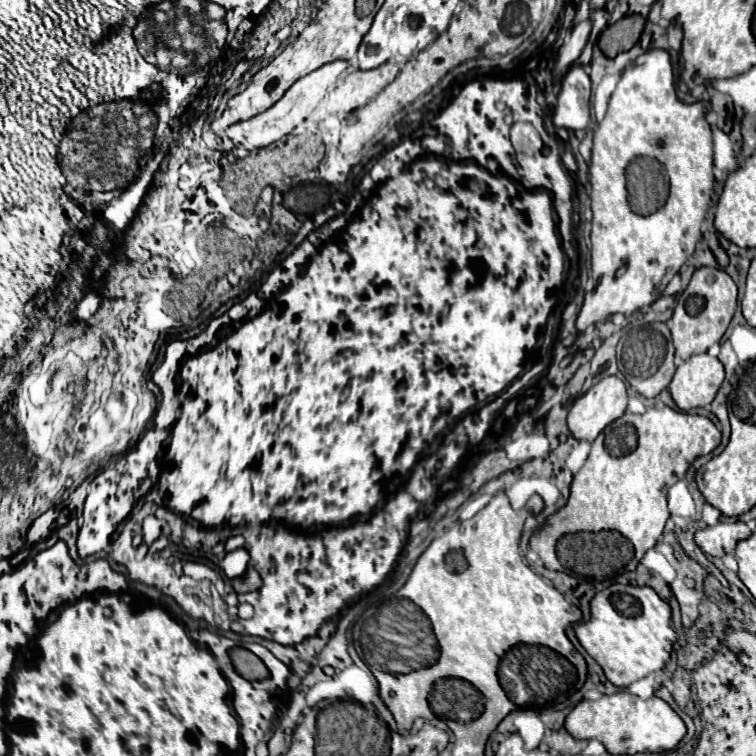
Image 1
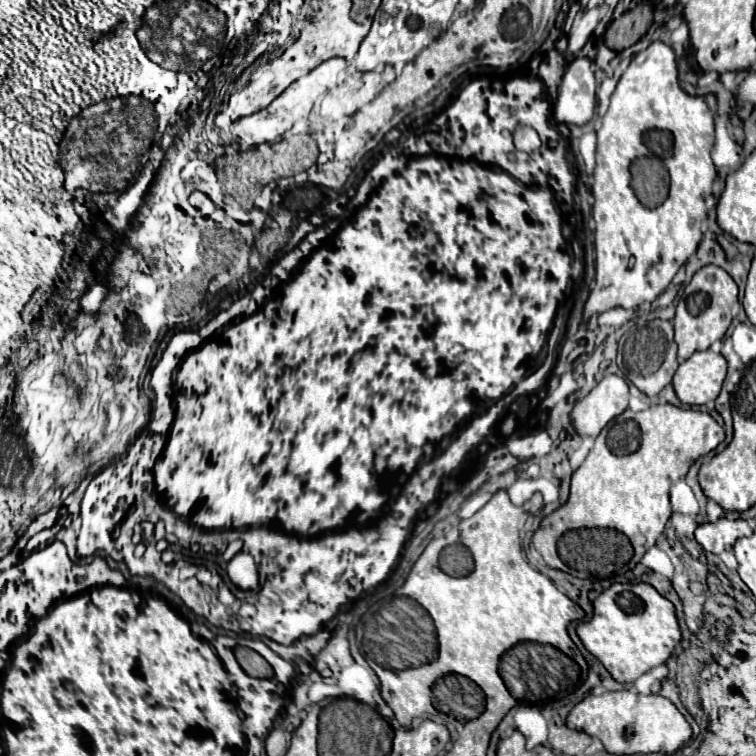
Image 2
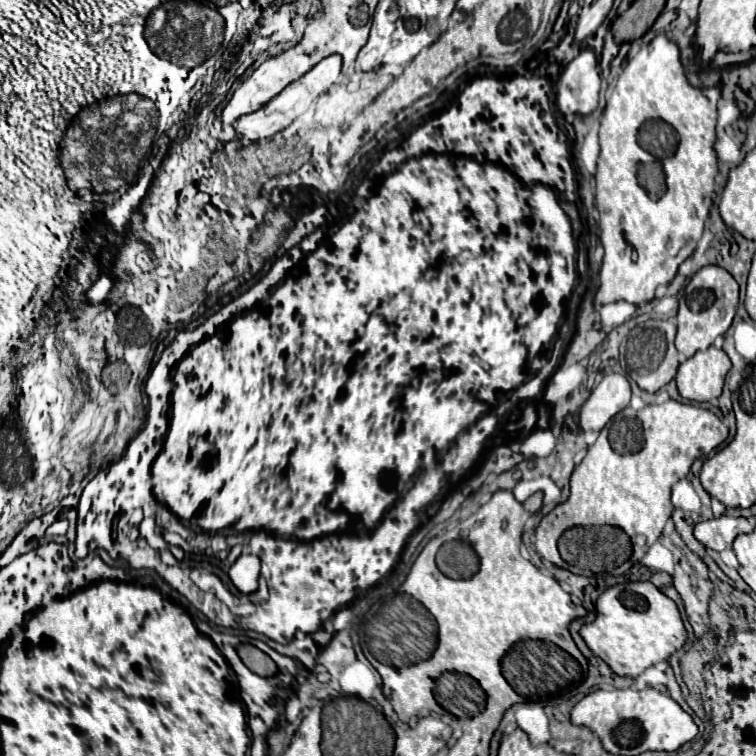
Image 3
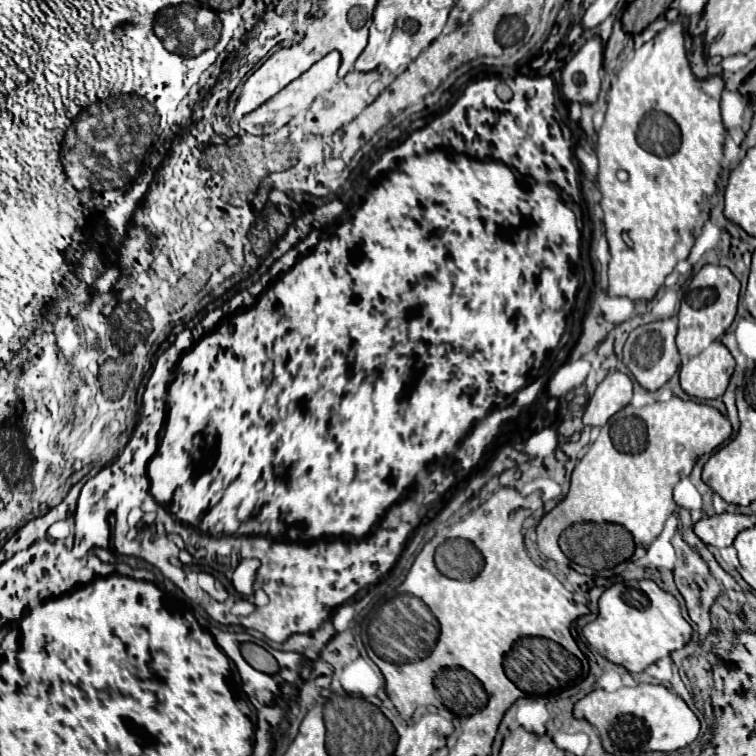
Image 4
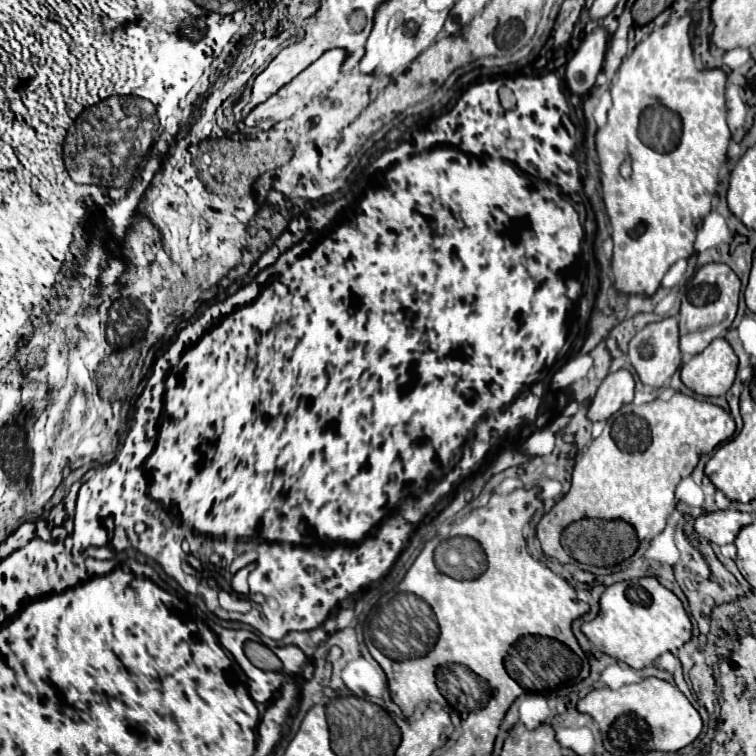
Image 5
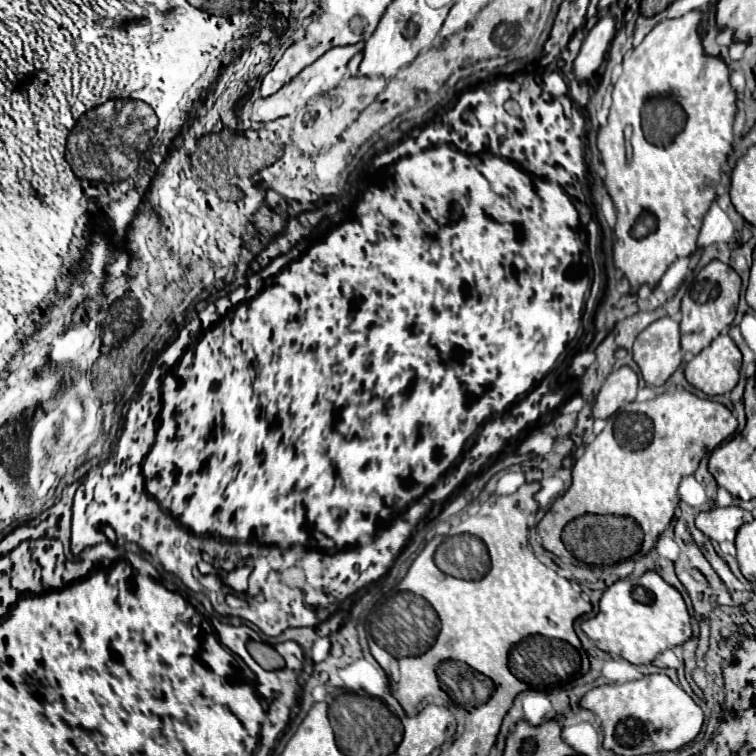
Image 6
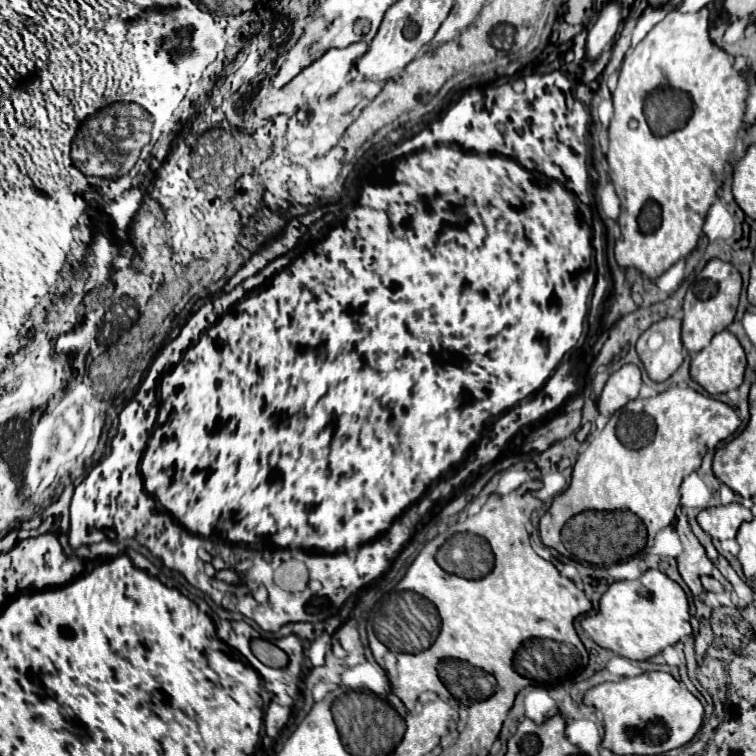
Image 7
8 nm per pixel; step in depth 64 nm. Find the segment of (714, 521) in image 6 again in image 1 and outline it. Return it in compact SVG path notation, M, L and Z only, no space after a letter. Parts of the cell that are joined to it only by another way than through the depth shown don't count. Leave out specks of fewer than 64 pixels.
M736 520L736 522L718 522L716 526L706 526L696 532L696 544L704 554L710 556L724 556L734 554L734 548L740 540L750 536L750 528Z

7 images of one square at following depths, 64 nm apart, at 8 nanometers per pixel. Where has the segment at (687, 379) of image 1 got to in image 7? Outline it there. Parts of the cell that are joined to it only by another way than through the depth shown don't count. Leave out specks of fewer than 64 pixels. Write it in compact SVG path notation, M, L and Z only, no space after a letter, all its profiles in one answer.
M728 330L716 334L710 346L700 350L692 358L690 366L692 378L710 394L720 394L738 388L744 380L744 370L744 348L740 346L738 338Z

